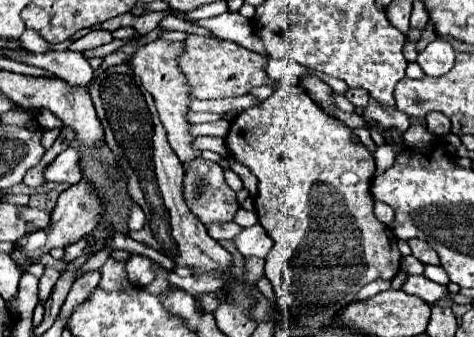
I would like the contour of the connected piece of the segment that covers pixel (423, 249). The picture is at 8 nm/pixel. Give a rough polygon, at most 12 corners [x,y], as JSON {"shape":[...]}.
{"shape":[[412,238],[412,256],[422,264],[440,264],[426,240]]}

